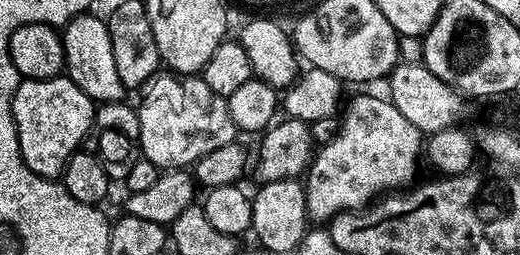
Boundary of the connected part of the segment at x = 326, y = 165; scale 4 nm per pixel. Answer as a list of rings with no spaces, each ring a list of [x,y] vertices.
[[[357,94],[348,102],[344,103],[336,136],[314,153],[303,178],[307,212],[313,224],[328,224],[344,210],[362,209],[390,192],[408,187],[417,174],[417,161],[423,158],[421,130],[388,97]]]

